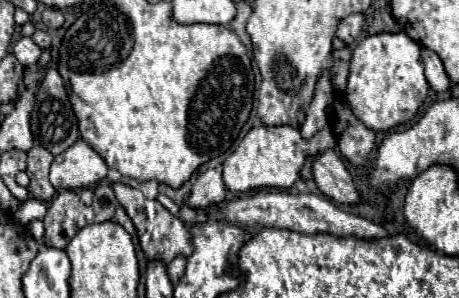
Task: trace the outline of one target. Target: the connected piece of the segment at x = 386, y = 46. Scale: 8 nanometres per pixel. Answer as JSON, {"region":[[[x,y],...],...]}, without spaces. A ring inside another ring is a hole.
{"region":[[[378,33],[362,39],[352,51],[350,59],[350,89],[346,83],[344,95],[352,113],[372,131],[388,131],[410,121],[428,95],[428,81],[424,77],[424,65],[420,61],[420,45],[414,43],[406,33]]]}

